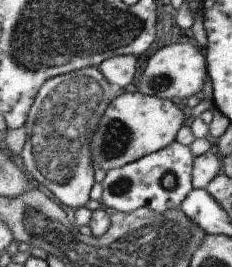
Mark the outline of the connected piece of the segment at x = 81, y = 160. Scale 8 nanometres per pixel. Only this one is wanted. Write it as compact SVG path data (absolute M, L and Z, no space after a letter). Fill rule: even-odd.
M96 66L51 77L37 90L25 120L26 140L20 157L30 178L52 192L65 208L77 209L88 202L94 184L94 166L88 152L90 138L102 112L120 91L106 82Z

